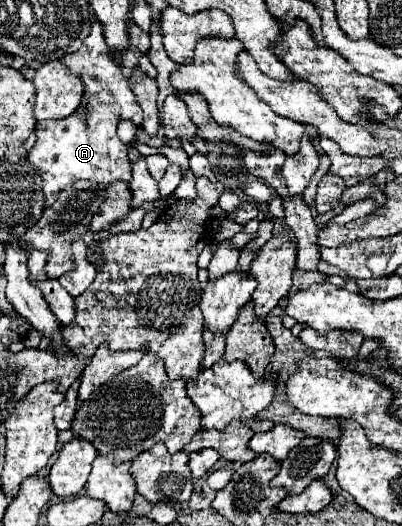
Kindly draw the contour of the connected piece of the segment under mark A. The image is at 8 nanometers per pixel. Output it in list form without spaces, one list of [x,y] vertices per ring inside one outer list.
[[[95,18],[91,20],[91,34],[83,42],[83,46],[75,54],[65,54],[59,60],[73,74],[77,72],[81,76],[85,94],[81,106],[71,116],[63,120],[37,122],[37,144],[27,154],[27,160],[41,174],[45,206],[51,206],[65,186],[71,186],[79,180],[95,184],[111,184],[115,180],[129,182],[133,172],[125,144],[117,138],[105,140],[105,136],[117,136],[115,126],[119,120],[143,120],[143,110],[129,88],[123,66],[115,60],[113,50],[105,44],[103,28]]]

